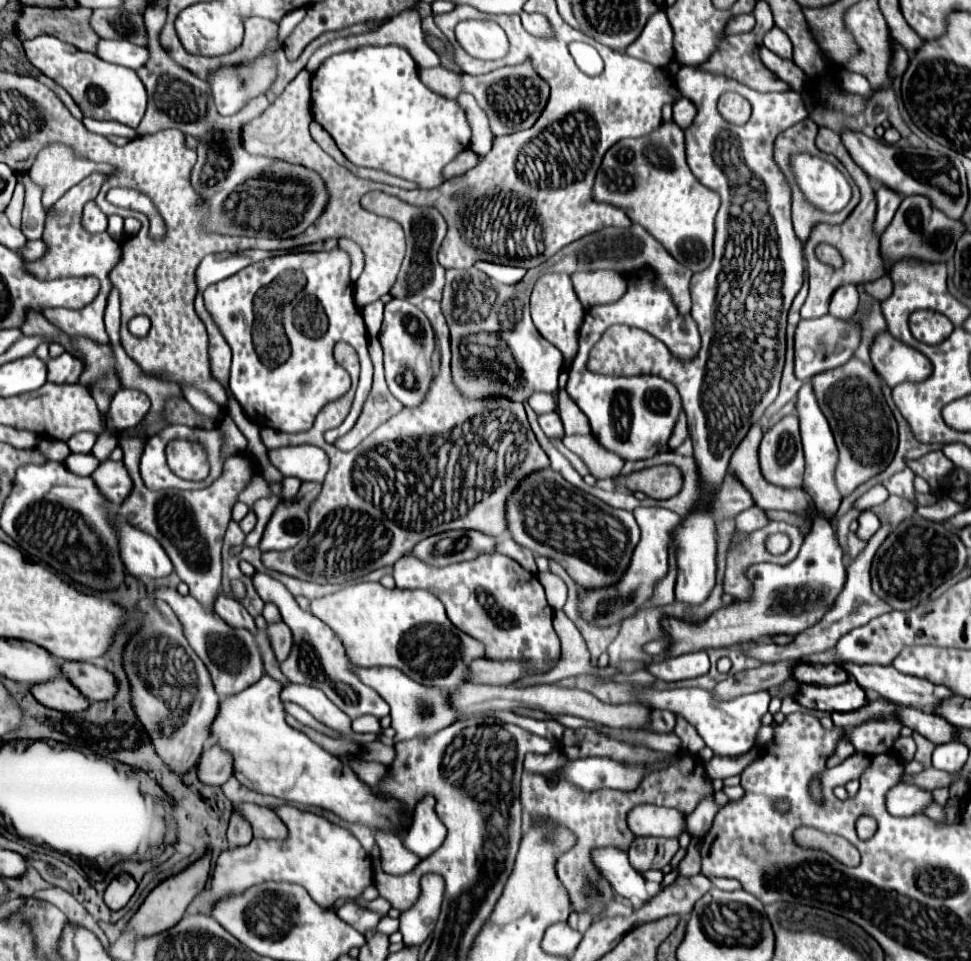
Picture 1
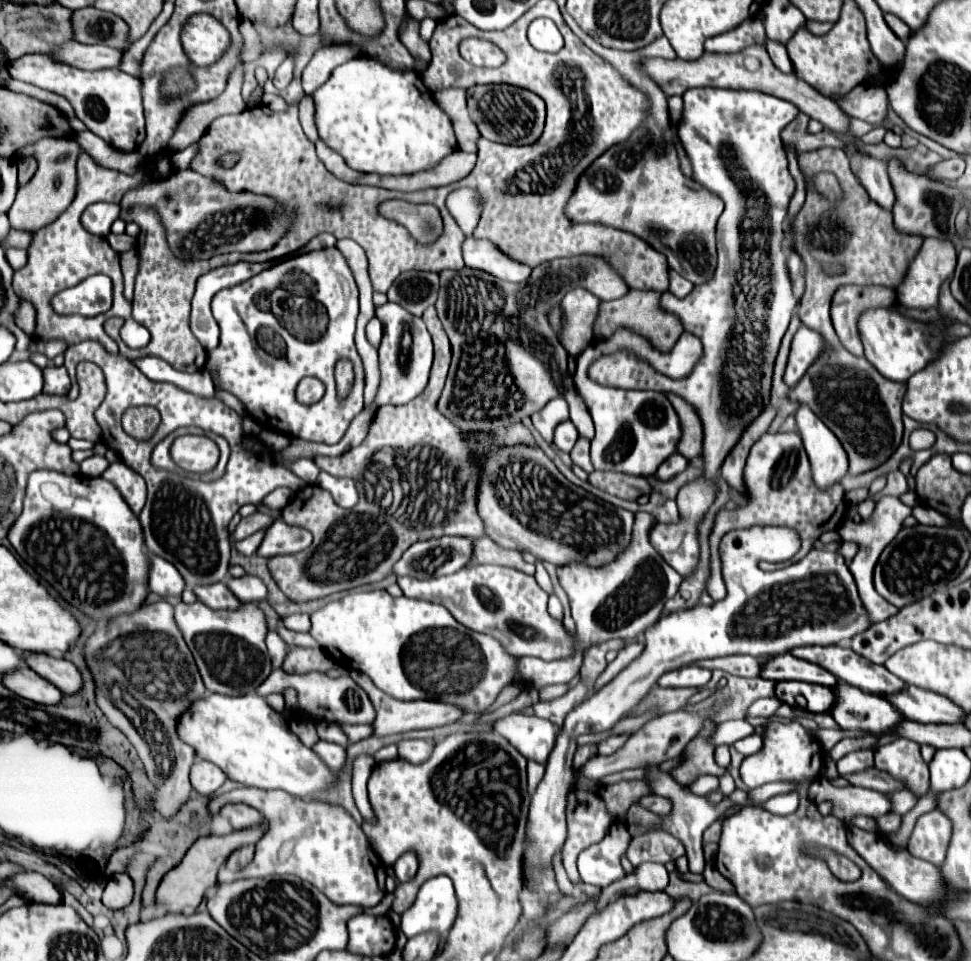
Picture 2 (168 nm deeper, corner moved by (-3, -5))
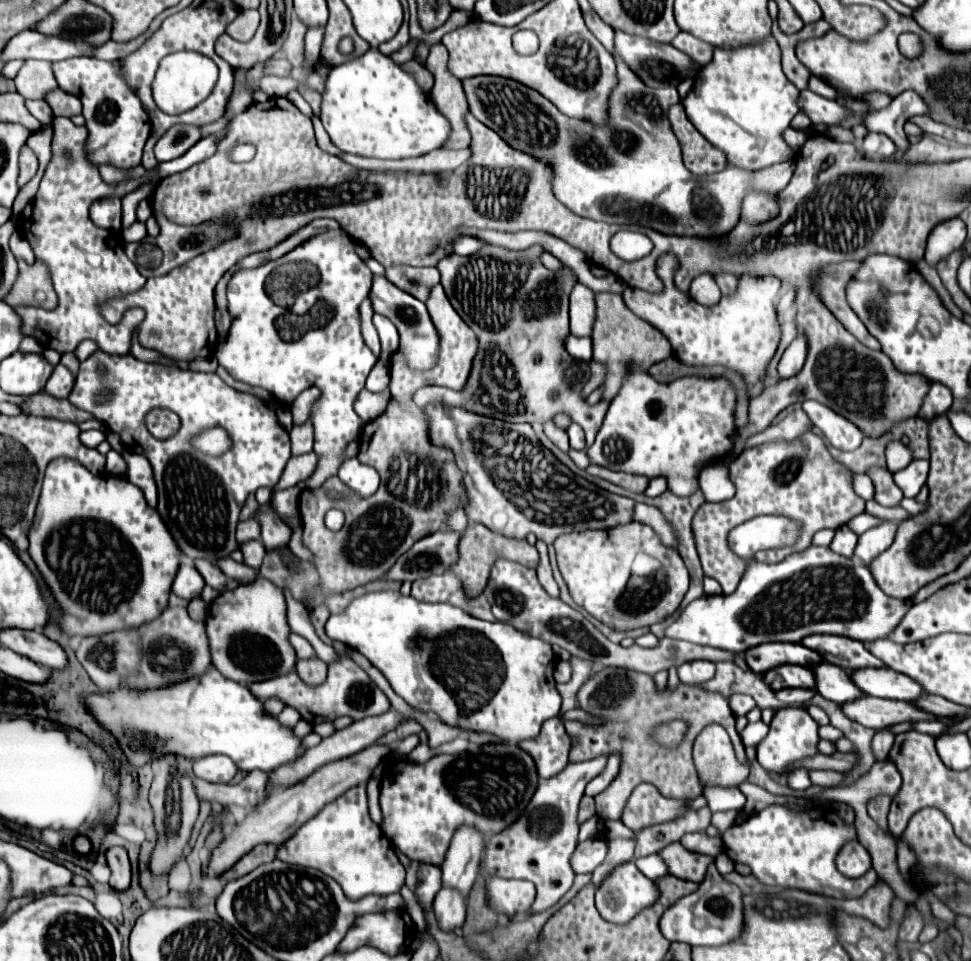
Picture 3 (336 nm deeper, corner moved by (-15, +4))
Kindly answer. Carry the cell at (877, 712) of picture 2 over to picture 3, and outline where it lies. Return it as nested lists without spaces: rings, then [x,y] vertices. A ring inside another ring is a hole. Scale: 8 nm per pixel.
[[[828,662],[816,664],[812,670],[816,676],[816,688],[826,700],[832,700],[836,704],[846,704],[864,696],[864,692],[860,692],[860,688],[852,684],[852,676],[848,670]]]

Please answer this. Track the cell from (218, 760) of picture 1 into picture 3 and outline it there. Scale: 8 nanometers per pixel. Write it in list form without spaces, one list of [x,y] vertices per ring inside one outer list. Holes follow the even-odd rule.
[[[204,756],[194,762],[196,778],[206,782],[230,782],[236,770],[236,764],[228,756]]]

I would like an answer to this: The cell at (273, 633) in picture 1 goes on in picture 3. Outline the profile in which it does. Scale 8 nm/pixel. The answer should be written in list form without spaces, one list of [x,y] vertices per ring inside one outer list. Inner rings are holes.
[[[318,656],[308,660],[300,658],[296,662],[296,672],[308,684],[322,684],[326,680],[326,662],[322,662]]]

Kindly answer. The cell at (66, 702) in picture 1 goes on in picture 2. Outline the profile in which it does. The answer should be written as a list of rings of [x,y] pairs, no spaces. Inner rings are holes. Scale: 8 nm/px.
[[[24,663],[18,669],[4,673],[2,683],[16,695],[36,701],[36,703],[42,703],[42,705],[54,705],[62,697],[60,689],[56,689],[56,685],[42,679],[38,673],[28,669],[28,665],[24,665]]]

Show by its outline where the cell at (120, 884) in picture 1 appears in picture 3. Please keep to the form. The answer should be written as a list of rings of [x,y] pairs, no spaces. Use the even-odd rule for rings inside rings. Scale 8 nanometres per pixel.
[[[110,848],[106,852],[108,858],[108,866],[112,870],[112,878],[110,878],[110,886],[118,892],[124,892],[130,888],[132,882],[132,868],[130,868],[130,860],[124,848]]]

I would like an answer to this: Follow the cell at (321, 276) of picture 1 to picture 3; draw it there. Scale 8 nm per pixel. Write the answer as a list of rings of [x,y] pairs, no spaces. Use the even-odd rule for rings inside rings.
[[[328,230],[300,244],[286,256],[268,262],[260,268],[240,270],[228,282],[228,312],[232,326],[228,338],[218,344],[216,358],[232,378],[268,390],[278,402],[290,406],[300,392],[310,386],[322,390],[320,398],[310,408],[314,424],[314,452],[320,462],[316,472],[306,480],[308,488],[318,488],[326,478],[338,472],[344,460],[344,448],[350,440],[358,438],[364,422],[354,412],[356,396],[364,390],[366,378],[376,364],[376,356],[368,350],[360,332],[360,304],[370,294],[374,274],[354,252],[354,240],[344,230]]]

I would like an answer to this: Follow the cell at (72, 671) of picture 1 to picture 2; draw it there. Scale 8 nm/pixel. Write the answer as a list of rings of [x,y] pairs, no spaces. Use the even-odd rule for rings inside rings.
[[[28,653],[24,657],[24,663],[40,677],[56,685],[62,693],[76,693],[76,689],[80,689],[82,685],[78,669],[62,657],[52,657],[48,653]]]

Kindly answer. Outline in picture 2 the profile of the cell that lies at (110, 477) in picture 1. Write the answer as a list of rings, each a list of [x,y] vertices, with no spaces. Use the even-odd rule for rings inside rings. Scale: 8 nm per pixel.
[[[114,461],[102,475],[106,481],[114,483],[118,487],[118,491],[122,493],[124,501],[130,505],[130,509],[138,515],[140,509],[146,503],[146,489],[144,489],[144,479],[128,469],[128,465],[124,465],[122,461]]]

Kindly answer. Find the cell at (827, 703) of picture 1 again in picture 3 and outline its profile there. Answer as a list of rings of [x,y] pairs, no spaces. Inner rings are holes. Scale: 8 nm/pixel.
[[[786,664],[780,668],[772,668],[764,674],[764,682],[772,690],[780,688],[816,688],[814,672],[808,668],[800,668],[796,664]]]

